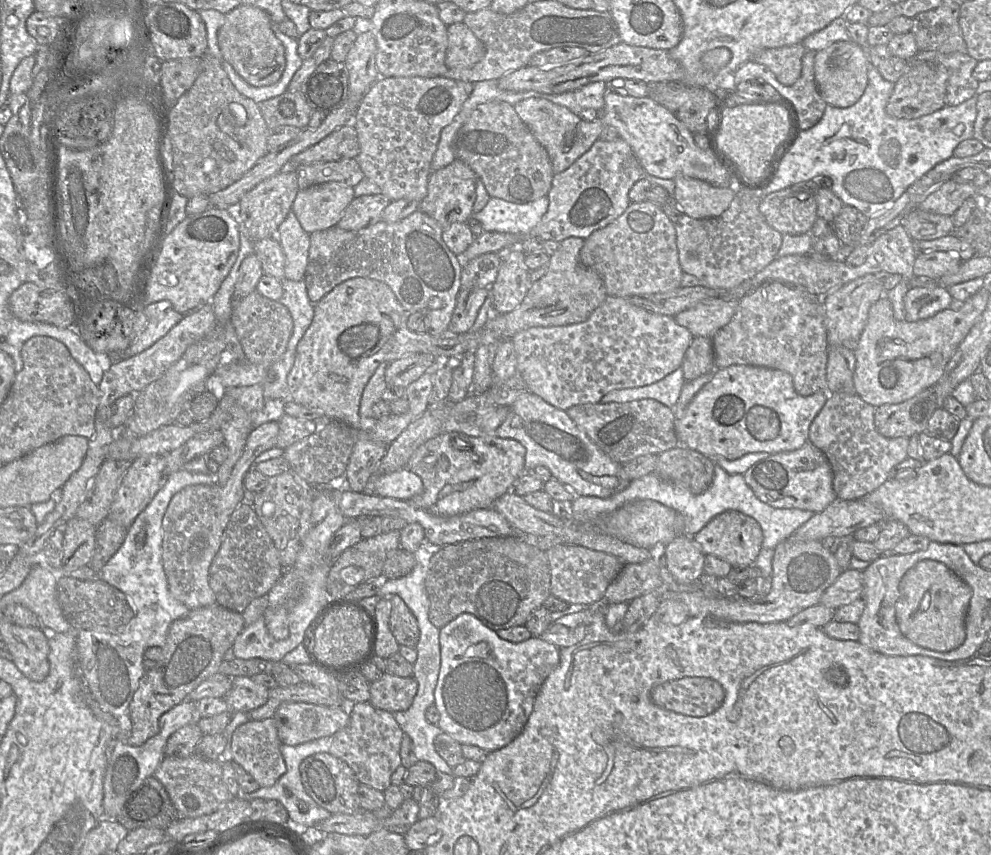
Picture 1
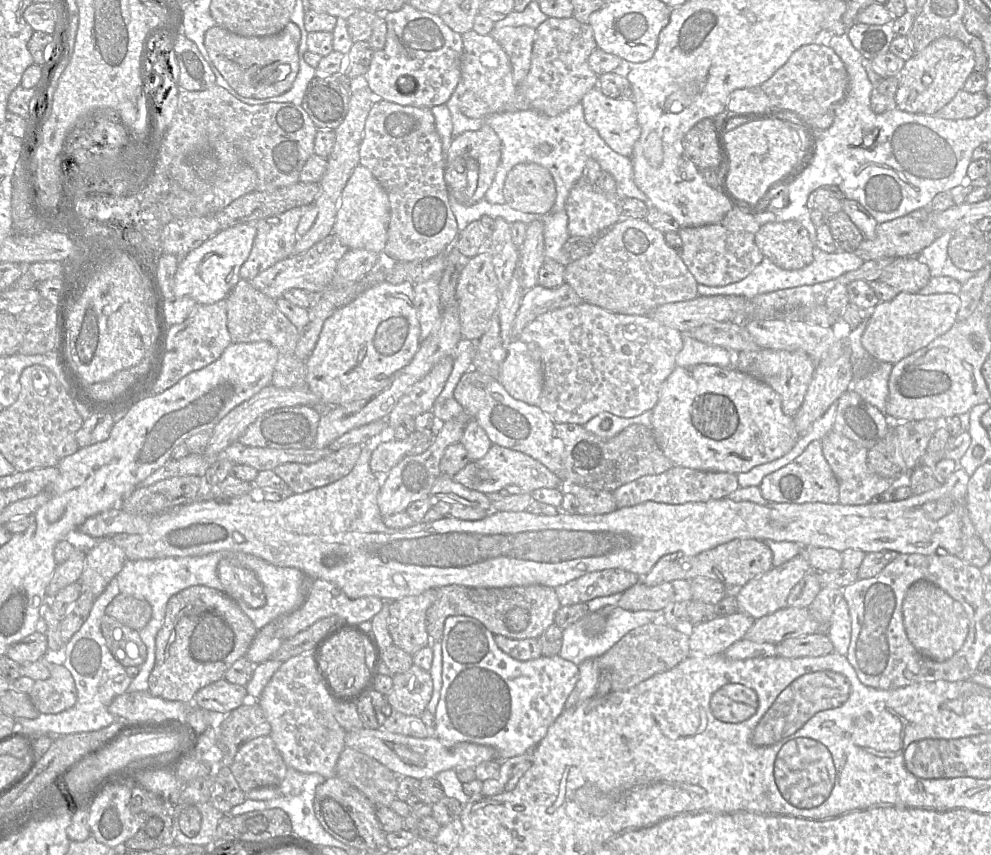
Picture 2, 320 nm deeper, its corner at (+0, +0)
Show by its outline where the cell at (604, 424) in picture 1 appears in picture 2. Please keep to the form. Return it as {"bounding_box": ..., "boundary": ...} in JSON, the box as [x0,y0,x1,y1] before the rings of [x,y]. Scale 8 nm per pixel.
{"bounding_box":[555,423,674,492],"boundary":[[[555,423],[556,441],[562,449],[566,487],[582,486],[613,492],[642,476],[657,475],[674,467],[650,426],[633,424],[611,439],[602,439],[574,423]]]}

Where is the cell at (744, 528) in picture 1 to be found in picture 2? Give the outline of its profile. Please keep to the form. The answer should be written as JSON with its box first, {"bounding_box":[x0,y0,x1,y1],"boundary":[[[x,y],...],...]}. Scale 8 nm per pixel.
{"bounding_box":[642,539,773,587],"boundary":[[[734,539],[715,548],[703,551],[695,556],[672,553],[662,556],[654,567],[642,577],[647,586],[656,586],[673,580],[692,580],[697,577],[711,578],[723,584],[743,587],[749,581],[773,568],[773,552],[762,540]]]}

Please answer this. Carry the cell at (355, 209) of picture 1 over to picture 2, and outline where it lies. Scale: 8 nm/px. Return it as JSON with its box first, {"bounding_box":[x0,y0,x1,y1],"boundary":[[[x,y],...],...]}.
{"bounding_box":[250,233,348,300],"boundary":[[[331,233],[306,252],[299,255],[291,255],[275,263],[250,282],[256,290],[274,300],[281,298],[285,291],[294,288],[303,289],[317,296],[330,286],[337,264],[347,251],[348,248],[341,243],[335,234]]]}

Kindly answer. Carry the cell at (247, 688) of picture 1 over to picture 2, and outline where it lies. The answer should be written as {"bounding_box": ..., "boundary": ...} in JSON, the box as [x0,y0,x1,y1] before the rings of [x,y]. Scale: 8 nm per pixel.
{"bounding_box":[193,678,247,716],"boundary":[[[223,678],[197,691],[193,705],[226,716],[240,707],[247,695],[245,686],[229,683]]]}

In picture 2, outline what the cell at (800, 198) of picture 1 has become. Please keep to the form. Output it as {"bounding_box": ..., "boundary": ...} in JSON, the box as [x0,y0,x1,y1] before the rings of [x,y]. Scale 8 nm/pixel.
{"bounding_box":[755,221,815,270],"boundary":[[[797,221],[770,222],[760,226],[755,243],[766,258],[785,270],[799,270],[813,262],[815,245]]]}

